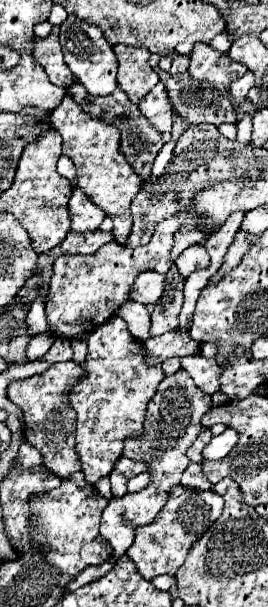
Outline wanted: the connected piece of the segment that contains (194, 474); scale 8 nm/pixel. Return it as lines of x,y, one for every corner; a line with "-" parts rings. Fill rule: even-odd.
190,462
185,472
183,472
181,484
183,486
197,488
197,490
211,490
213,488
213,484
207,482
207,478
201,472
201,464
193,464
193,462

